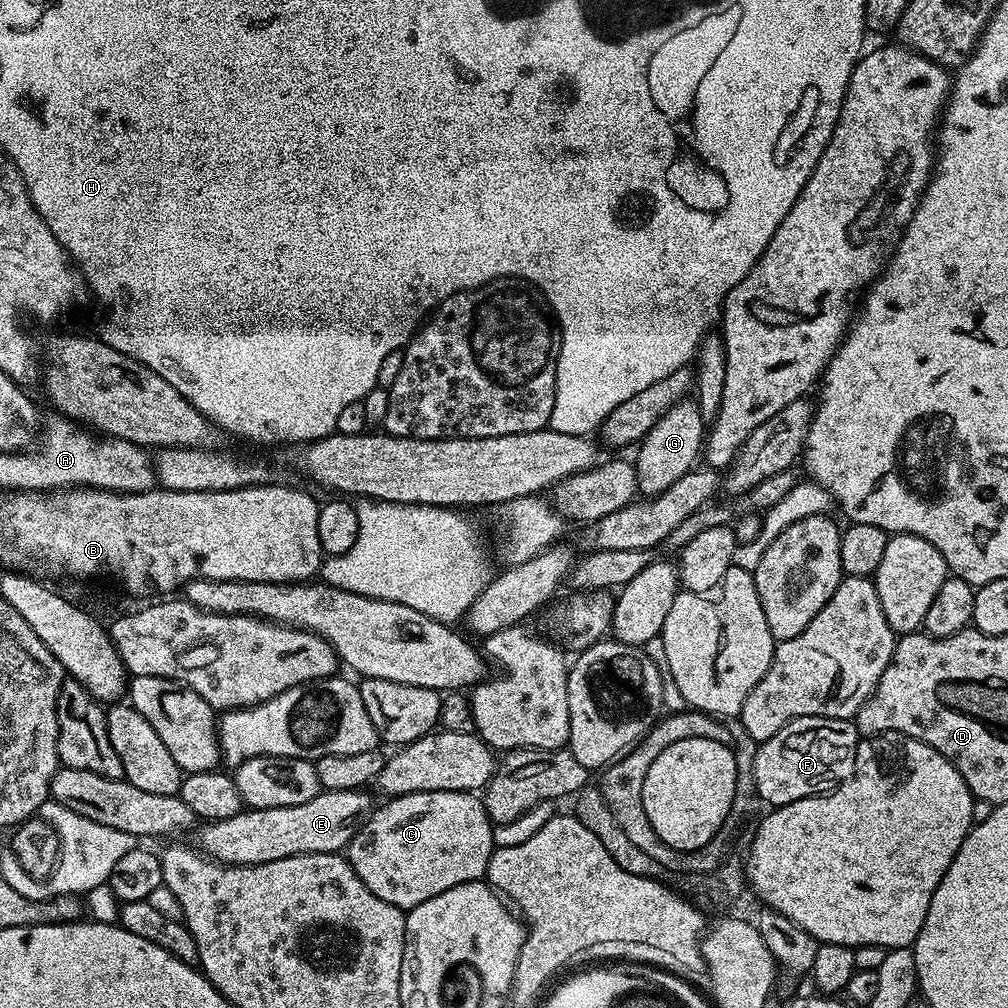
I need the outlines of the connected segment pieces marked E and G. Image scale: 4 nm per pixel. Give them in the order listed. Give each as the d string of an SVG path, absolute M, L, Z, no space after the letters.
M322 790L310 802L298 806L248 808L234 814L234 818L201 823L195 833L195 843L205 857L219 864L261 864L315 852L339 853L347 849L362 822L373 811L374 803L368 794L364 790Z
M692 398L679 400L646 433L635 449L634 465L637 472L637 486L641 497L651 498L669 490L678 478L697 467L696 459L701 459L706 444L706 423L699 413L697 401Z

